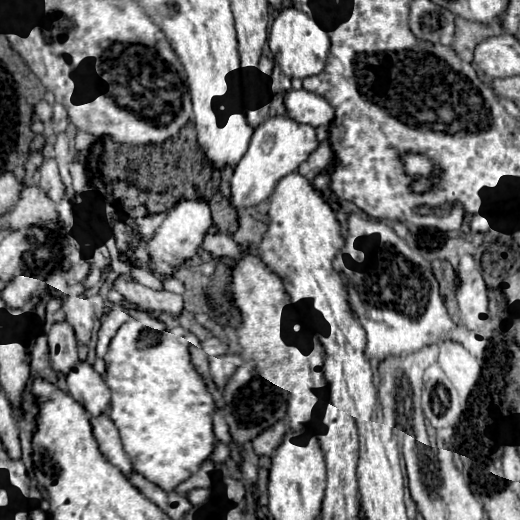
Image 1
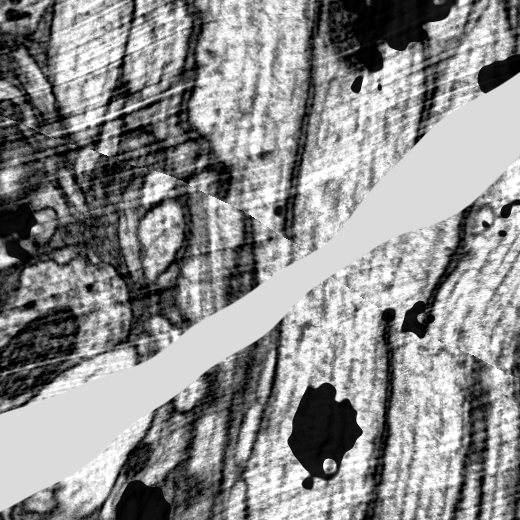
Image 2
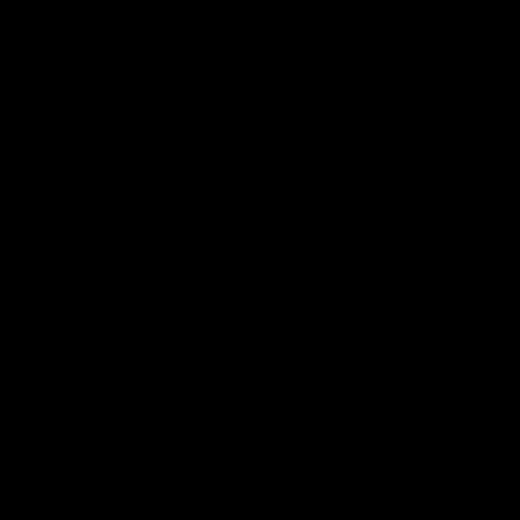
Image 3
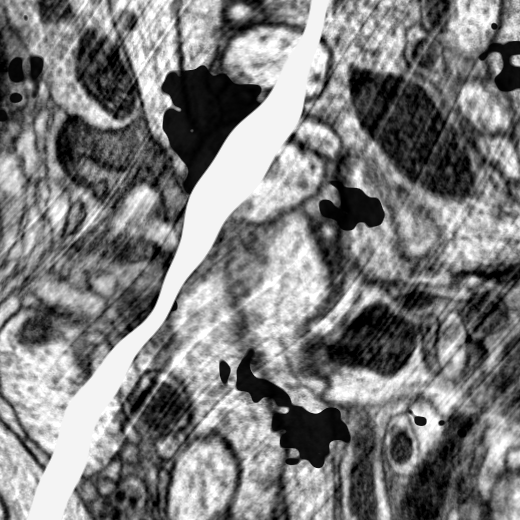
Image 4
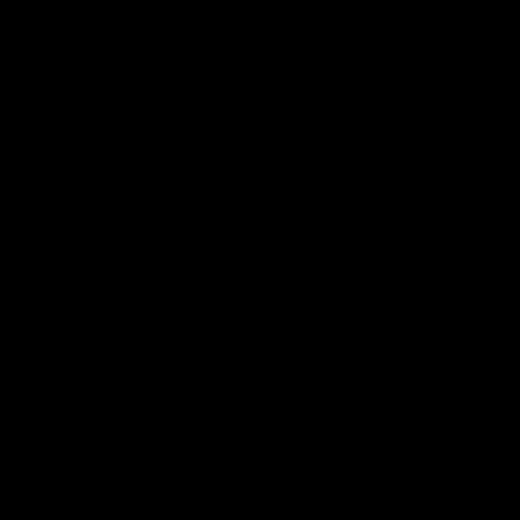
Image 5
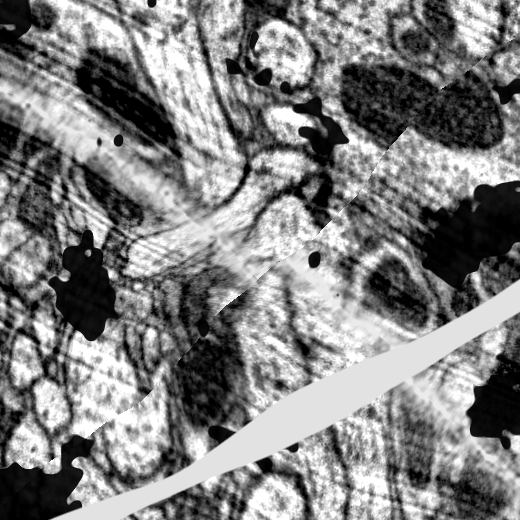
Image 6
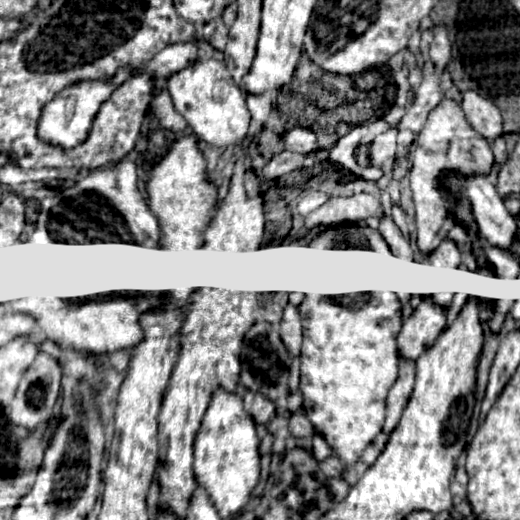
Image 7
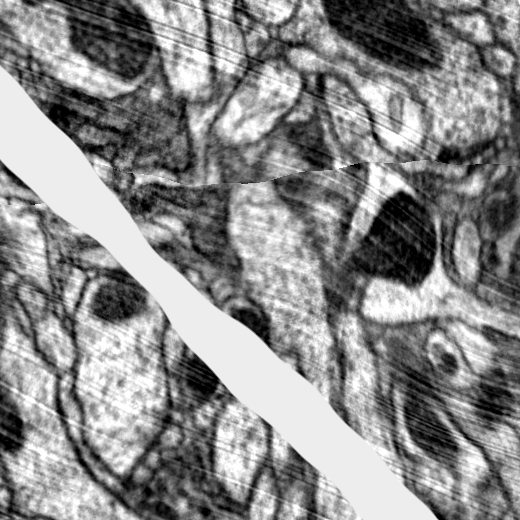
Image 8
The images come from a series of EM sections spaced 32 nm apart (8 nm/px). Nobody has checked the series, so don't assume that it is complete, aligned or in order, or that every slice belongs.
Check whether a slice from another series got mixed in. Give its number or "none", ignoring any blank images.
2

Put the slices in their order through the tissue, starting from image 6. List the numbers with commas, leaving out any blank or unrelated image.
6, 1, 4, 7, 8

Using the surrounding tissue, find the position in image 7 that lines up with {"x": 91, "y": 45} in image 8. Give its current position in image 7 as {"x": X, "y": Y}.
{"x": 362, "y": 18}

